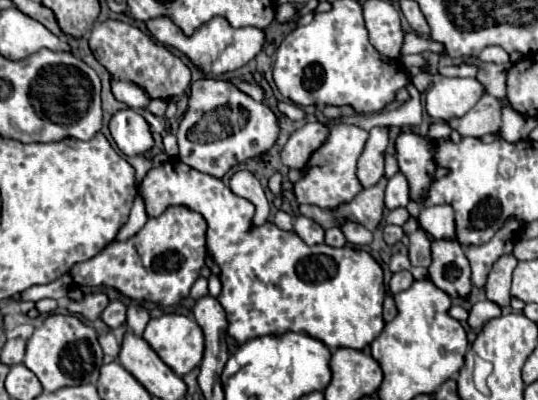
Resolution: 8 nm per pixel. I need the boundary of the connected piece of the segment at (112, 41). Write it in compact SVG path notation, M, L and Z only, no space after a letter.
M106 20L96 28L92 28L88 42L94 56L100 60L102 66L106 66L106 70L114 78L136 82L152 98L178 102L190 84L190 68L178 56L174 56L166 46L152 42L152 38L146 36L136 26L130 26L120 20Z

